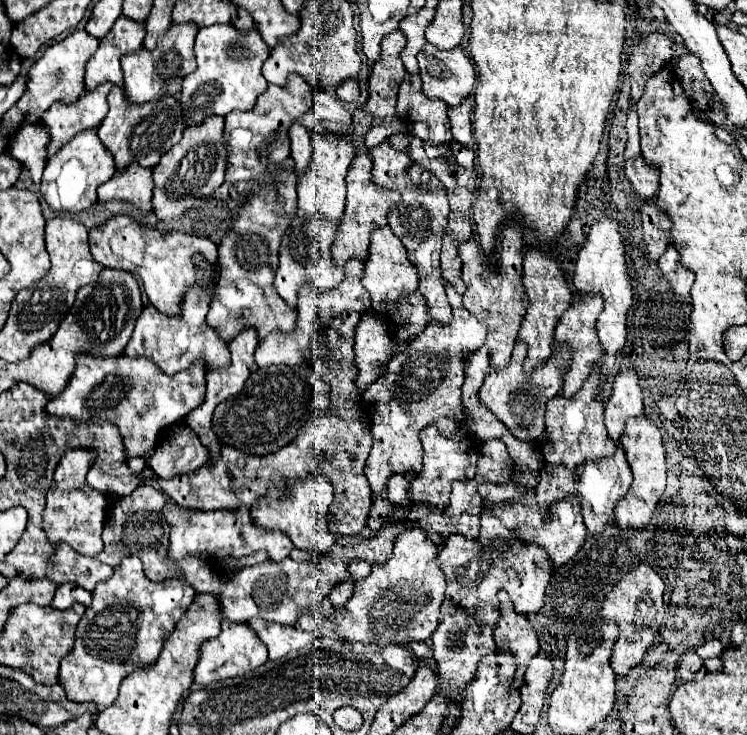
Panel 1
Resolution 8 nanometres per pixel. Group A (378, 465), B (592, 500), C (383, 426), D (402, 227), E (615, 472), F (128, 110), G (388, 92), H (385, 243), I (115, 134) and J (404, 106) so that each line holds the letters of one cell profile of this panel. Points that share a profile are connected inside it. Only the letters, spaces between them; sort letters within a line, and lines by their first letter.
A C
B E
D
F I
G
H
J

